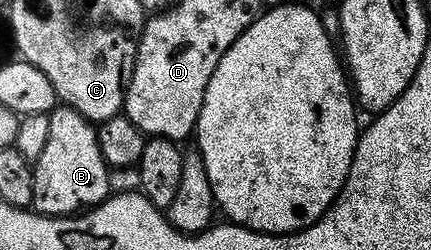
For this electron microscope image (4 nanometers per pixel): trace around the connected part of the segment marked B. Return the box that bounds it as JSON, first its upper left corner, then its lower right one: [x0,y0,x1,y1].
[31,105,110,215]

